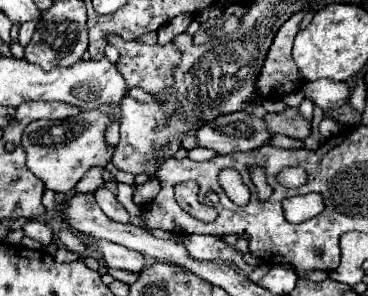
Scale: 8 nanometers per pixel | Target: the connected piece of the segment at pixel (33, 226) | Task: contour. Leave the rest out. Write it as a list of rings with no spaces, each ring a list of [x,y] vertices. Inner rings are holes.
[[[38,220],[26,222],[26,224],[22,226],[22,230],[24,230],[24,236],[38,240],[42,246],[48,246],[48,244],[54,240],[54,234],[52,234],[50,226],[46,226],[46,224],[38,222]]]

